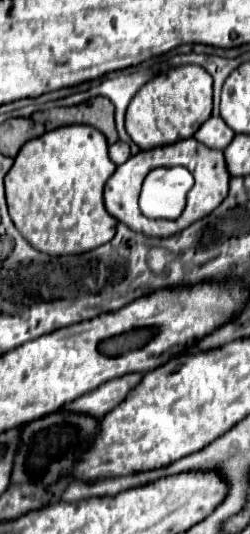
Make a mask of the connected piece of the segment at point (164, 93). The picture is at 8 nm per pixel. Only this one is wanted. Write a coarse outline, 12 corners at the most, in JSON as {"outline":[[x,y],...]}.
{"outline":[[155,75],[127,107],[139,149],[193,137],[211,117],[211,75]]}

